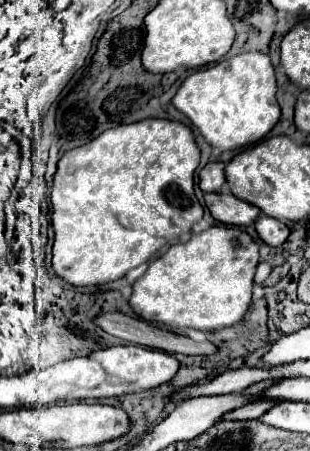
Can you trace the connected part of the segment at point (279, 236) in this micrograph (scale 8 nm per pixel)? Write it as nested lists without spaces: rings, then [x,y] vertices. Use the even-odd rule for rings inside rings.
[[[268,216],[256,220],[256,232],[268,246],[282,246],[290,236],[290,228],[284,222]]]

